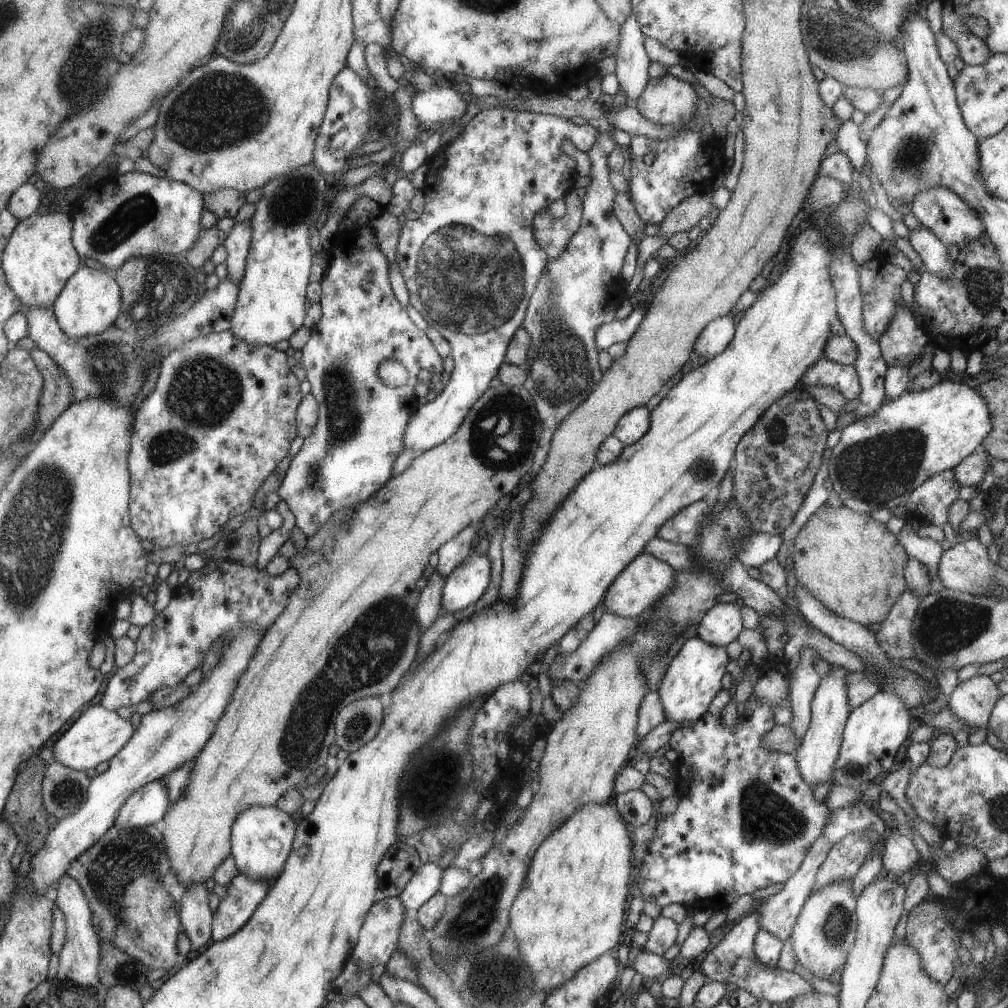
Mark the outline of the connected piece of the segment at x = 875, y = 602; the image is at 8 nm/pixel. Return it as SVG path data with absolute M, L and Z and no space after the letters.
M846 506L818 507L789 546L794 576L832 613L869 626L881 624L905 590L906 549L885 524Z

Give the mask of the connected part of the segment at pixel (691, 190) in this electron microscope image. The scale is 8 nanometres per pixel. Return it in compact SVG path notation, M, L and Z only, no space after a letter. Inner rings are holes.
M695 114L688 121L677 126L678 130L672 137L663 139L662 141L654 142L647 137L641 135L633 135L629 142L628 150L630 152L630 173L629 178L629 196L633 201L635 210L639 215L640 222L645 226L646 224L660 224L667 215L678 206L683 199L689 195L699 193L710 193L714 180L723 174L723 166L725 164L725 157L723 156L723 142L722 138L710 139L707 144L701 144L701 118ZM649 150L654 152L654 160L649 165L645 165L641 158Z

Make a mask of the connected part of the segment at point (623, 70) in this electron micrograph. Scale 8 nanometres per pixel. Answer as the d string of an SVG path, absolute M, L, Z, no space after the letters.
M633 11L623 24L618 25L618 29L621 38L613 55L616 60L614 74L626 100L635 101L650 79L647 75L650 58L644 49L645 36Z

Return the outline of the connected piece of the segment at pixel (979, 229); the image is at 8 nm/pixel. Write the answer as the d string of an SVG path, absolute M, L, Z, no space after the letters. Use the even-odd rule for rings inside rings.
M931 187L918 192L911 202L910 212L921 222L921 226L928 228L946 247L954 244L960 249L985 232L976 212L948 188Z

